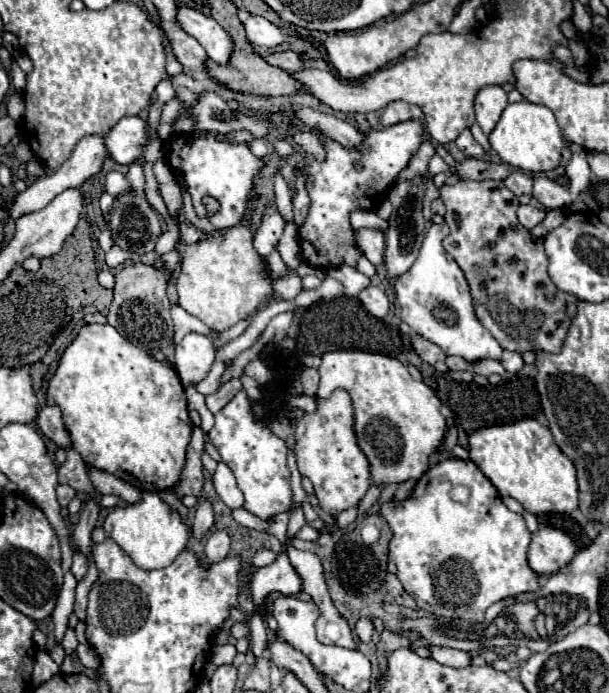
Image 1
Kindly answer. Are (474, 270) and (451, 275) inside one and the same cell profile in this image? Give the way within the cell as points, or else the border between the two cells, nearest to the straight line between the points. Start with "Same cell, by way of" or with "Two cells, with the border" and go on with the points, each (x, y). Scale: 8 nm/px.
Two cells, with the border (448, 236), (442, 241), (443, 246), (446, 253), (454, 259), (467, 279), (475, 311)

